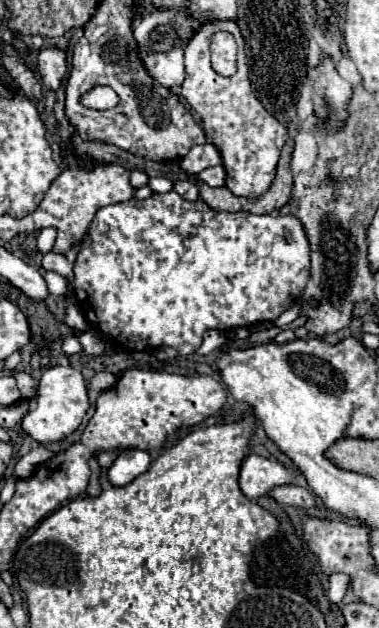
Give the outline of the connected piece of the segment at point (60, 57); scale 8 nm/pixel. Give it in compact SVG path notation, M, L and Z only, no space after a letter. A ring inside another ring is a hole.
M48 46L40 50L40 60L38 60L38 74L40 82L48 90L58 90L64 76L68 72L66 66L66 52L58 46Z

